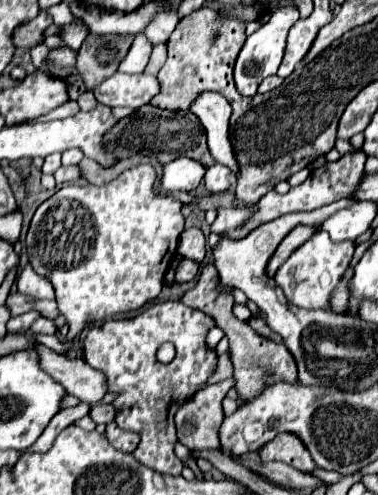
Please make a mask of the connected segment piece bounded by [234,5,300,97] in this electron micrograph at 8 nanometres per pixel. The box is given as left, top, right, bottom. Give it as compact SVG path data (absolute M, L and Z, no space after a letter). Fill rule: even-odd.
M288 5L288 7L282 7L278 11L274 11L274 15L270 17L270 21L266 25L262 25L256 33L252 33L244 47L240 49L238 53L238 59L236 59L236 65L234 65L234 81L236 81L236 89L246 95L246 97L252 97L256 95L256 89L258 85L270 77L270 75L276 75L278 67L280 67L280 61L282 61L282 55L284 55L284 49L286 49L286 37L288 37L288 31L290 27L298 21L298 11Z

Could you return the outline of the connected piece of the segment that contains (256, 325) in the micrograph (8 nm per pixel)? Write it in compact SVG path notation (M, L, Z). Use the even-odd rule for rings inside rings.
M250 319L248 323L250 323L250 327L252 327L256 333L260 333L262 337L268 337L270 341L280 343L280 335L278 335L278 333L274 333L274 331L268 327L268 323L266 323L264 319Z

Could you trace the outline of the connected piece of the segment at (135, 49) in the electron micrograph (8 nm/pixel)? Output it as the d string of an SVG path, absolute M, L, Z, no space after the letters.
M138 33L126 59L120 63L118 71L122 73L140 73L144 71L148 59L150 59L150 53L152 53L152 43L146 39L144 33Z

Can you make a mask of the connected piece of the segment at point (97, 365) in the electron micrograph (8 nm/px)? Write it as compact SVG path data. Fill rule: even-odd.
M164 301L164 303L156 303L150 305L146 311L142 311L138 317L134 319L122 319L122 321L106 321L102 327L90 327L86 331L84 337L84 355L86 355L86 363L98 371L102 371L108 377L108 387L112 393L118 393L114 407L118 411L116 415L116 425L128 431L134 431L140 435L140 445L134 451L134 457L156 469L158 473L164 475L180 475L182 471L182 461L174 455L174 443L176 439L176 427L174 427L174 413L180 405L184 405L198 389L200 385L206 383L206 379L214 373L216 369L216 353L206 349L206 333L208 329L214 327L214 321L192 309L186 307L180 301ZM164 341L172 341L176 345L176 357L172 363L162 365L156 361L156 349L164 343Z

